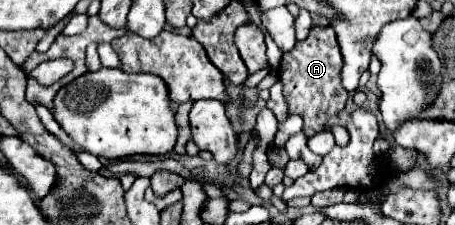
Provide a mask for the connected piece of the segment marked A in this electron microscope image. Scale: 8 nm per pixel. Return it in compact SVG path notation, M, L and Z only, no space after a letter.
M330 25L312 27L308 39L296 43L294 49L284 53L282 57L278 77L284 85L284 97L288 101L290 113L298 113L304 119L304 133L308 137L326 129L328 121L334 119L348 101L348 91L344 91L340 83L340 71L342 71L342 53L336 41L336 33Z

